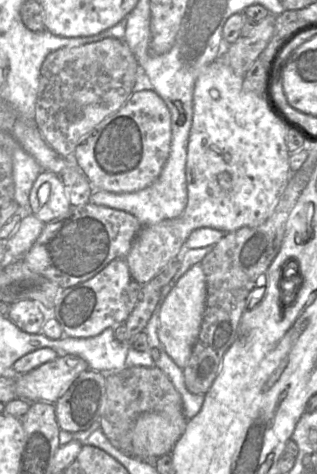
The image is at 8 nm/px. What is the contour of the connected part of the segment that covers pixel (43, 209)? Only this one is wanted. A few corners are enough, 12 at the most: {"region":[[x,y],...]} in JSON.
{"region":[[39,174],[29,200],[43,223],[72,207],[60,175]]}

